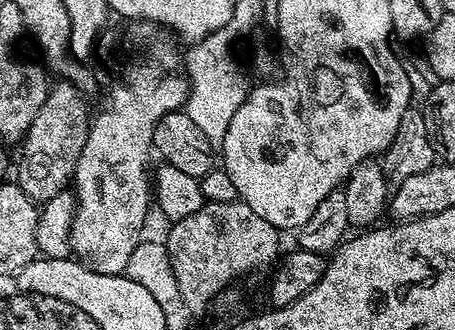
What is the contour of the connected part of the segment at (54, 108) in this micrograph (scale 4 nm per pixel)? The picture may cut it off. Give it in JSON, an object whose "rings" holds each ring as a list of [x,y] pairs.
{"rings":[[[70,82],[52,83],[47,90],[47,97],[37,110],[37,118],[33,118],[33,126],[29,126],[26,136],[21,141],[23,153],[19,156],[19,189],[42,206],[74,181],[77,170],[77,158],[81,158],[81,150],[85,150],[87,133],[91,131],[87,104],[83,101],[84,93]]]}

